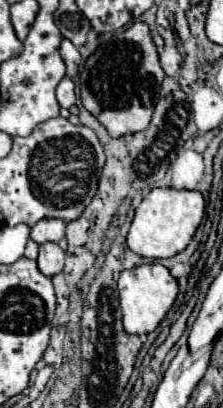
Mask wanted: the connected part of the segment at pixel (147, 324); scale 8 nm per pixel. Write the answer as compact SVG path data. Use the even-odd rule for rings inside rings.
M160 262L144 264L132 270L124 270L120 274L118 296L124 314L124 330L128 334L148 334L162 322L166 312L172 308L178 296L178 282L170 276L170 272Z

